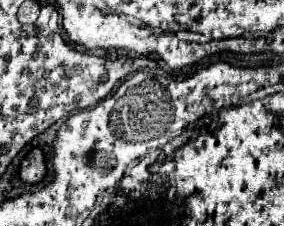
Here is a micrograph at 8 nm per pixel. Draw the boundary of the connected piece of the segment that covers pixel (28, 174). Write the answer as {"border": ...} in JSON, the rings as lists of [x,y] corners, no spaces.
{"border":[[[34,147],[20,165],[20,179],[26,183],[40,183],[46,177],[46,161],[42,149]]]}

